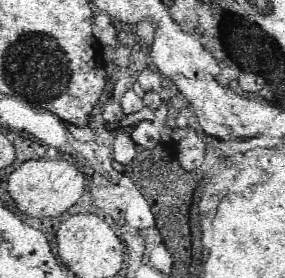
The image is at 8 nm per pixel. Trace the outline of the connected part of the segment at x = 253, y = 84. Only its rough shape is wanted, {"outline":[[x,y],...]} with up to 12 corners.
{"outline":[[242,72],[238,82],[246,92],[256,94],[264,78]]}

